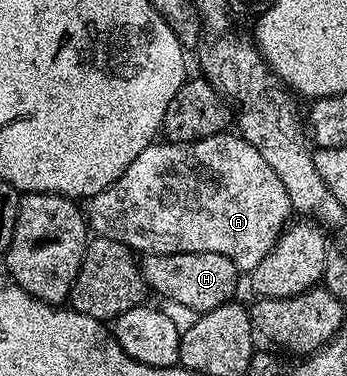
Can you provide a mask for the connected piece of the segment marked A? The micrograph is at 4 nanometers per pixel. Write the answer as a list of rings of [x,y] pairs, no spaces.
[[[236,132],[215,134],[209,138],[200,138],[196,142],[153,141],[151,146],[138,152],[138,156],[134,156],[134,164],[130,164],[130,168],[126,168],[126,172],[122,172],[122,176],[118,176],[118,180],[114,180],[114,184],[110,184],[110,188],[95,194],[86,206],[86,221],[93,235],[118,240],[129,246],[133,252],[139,252],[141,255],[214,252],[232,259],[232,263],[240,272],[252,271],[262,261],[262,256],[266,256],[266,252],[270,252],[270,248],[274,248],[274,244],[284,233],[293,214],[290,196],[286,194],[286,188],[282,188],[282,180],[278,180],[278,172],[274,172],[274,168],[270,168],[270,164],[266,164],[266,160],[262,160],[262,152],[258,152],[258,148],[254,148]]]

